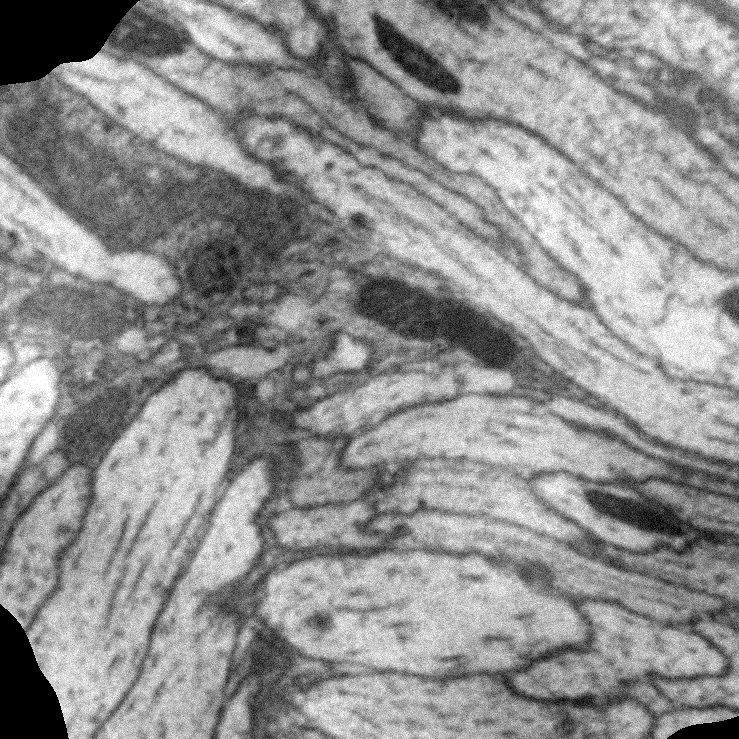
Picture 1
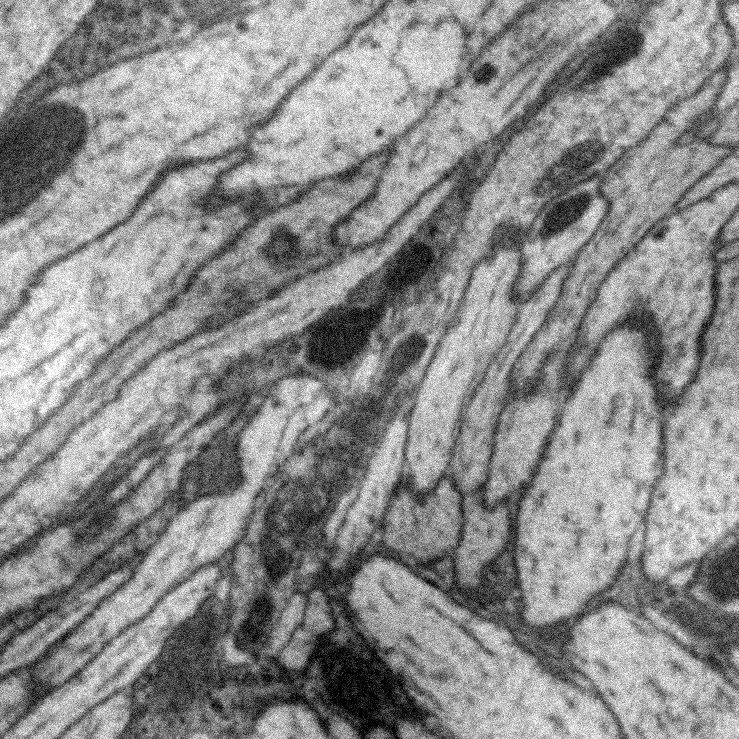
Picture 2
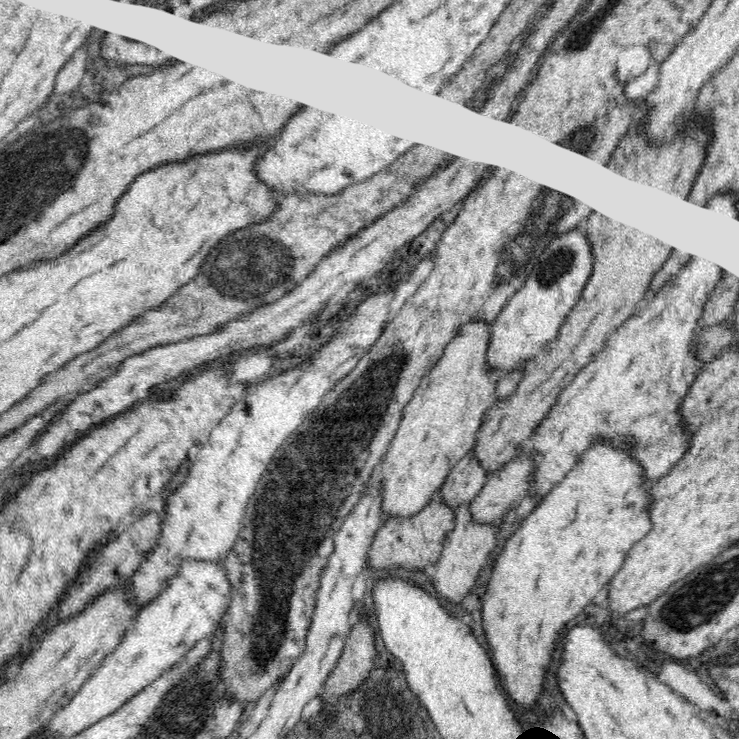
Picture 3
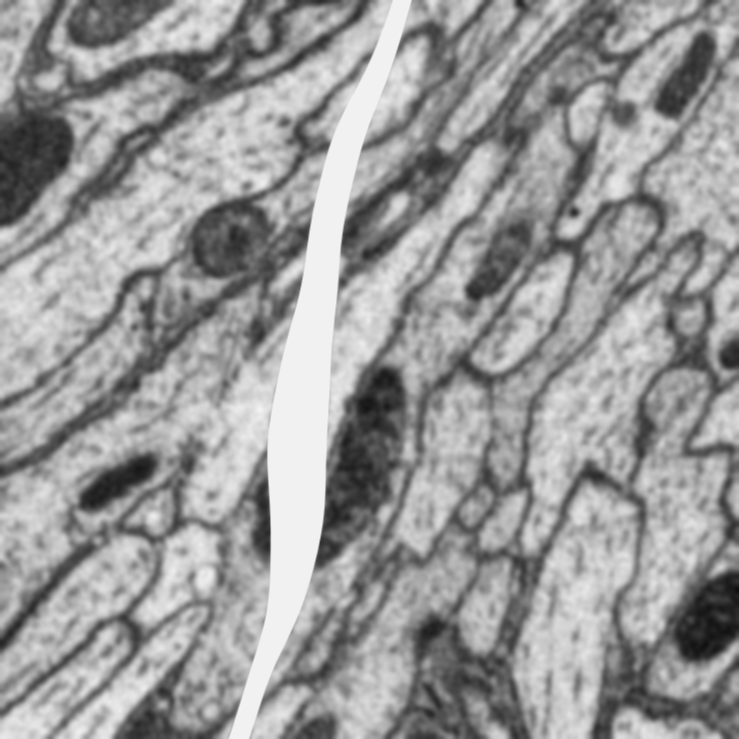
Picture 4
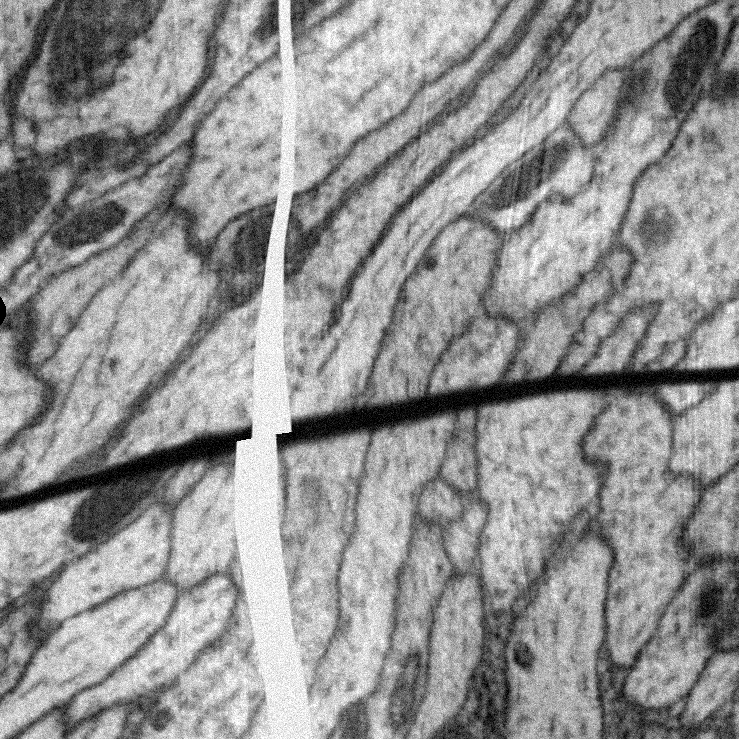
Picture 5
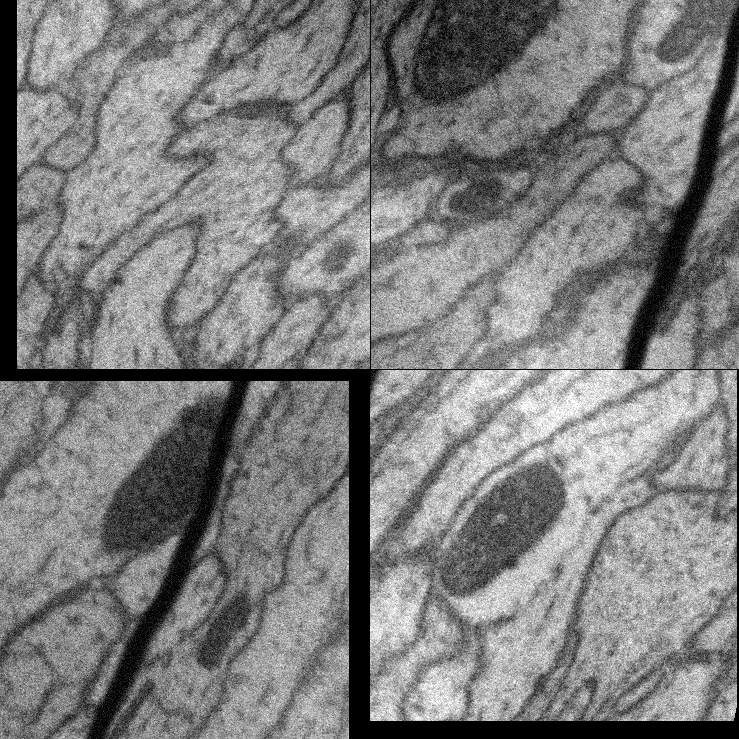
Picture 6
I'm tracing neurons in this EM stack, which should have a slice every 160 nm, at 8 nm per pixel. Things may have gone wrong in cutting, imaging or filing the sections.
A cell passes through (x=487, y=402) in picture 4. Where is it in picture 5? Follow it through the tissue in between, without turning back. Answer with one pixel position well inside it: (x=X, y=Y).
(x=410, y=444)

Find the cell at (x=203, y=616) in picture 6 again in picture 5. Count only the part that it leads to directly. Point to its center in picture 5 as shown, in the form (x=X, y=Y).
(x=200, y=616)

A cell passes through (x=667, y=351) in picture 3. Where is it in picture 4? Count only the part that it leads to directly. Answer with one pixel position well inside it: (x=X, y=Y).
(x=586, y=420)

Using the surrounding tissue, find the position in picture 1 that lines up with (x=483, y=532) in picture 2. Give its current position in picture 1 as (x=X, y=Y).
(x=280, y=528)

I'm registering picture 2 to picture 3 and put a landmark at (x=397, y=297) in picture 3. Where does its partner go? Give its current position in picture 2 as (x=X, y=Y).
(x=406, y=283)

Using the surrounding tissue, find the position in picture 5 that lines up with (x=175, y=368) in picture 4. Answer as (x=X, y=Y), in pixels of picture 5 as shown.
(x=200, y=390)

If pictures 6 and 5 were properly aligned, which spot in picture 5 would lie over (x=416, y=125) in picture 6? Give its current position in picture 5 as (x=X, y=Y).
(x=21, y=169)

